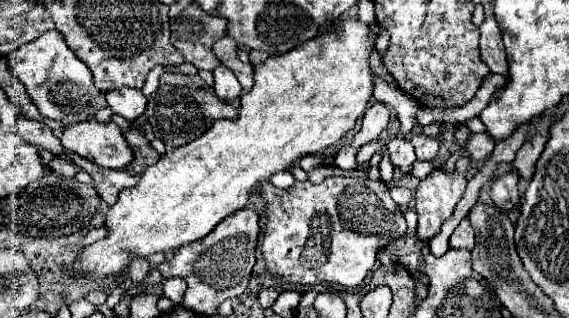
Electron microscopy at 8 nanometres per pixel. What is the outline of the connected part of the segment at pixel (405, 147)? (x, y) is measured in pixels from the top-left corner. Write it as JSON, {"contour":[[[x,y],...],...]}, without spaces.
{"contour":[[[394,139],[394,141],[390,141],[390,145],[388,145],[388,157],[390,157],[390,163],[394,167],[398,167],[404,175],[410,175],[412,163],[416,161],[414,147],[412,147],[410,141],[406,141],[406,139]]]}

